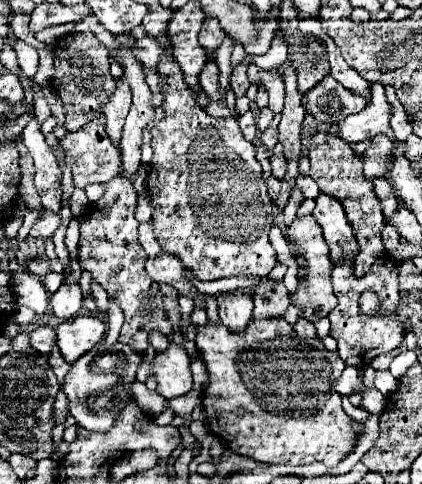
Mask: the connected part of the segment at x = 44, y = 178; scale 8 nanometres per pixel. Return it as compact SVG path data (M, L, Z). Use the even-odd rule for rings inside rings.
M37 119L29 121L21 137L35 163L35 187L41 195L43 209L57 213L61 209L61 169L57 157L45 143Z

